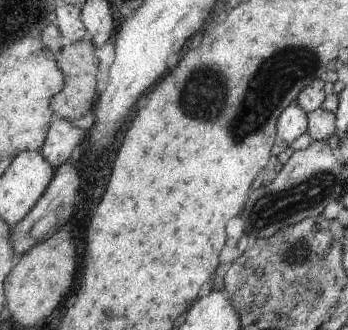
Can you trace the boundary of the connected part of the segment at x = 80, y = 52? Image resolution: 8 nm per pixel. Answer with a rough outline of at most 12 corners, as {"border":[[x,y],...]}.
{"border":[[89,39],[57,55],[65,86],[51,107],[75,120],[97,96],[97,66]]}

